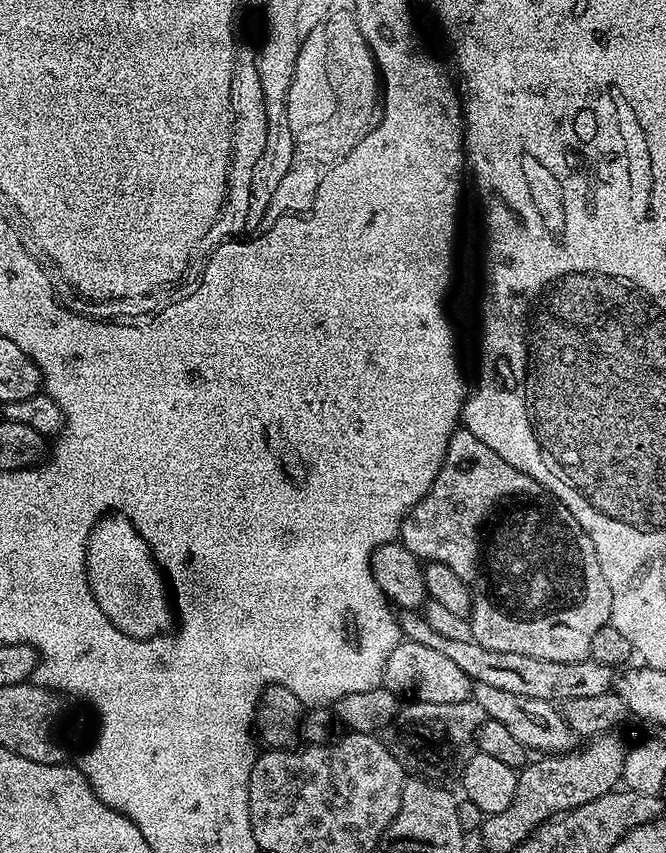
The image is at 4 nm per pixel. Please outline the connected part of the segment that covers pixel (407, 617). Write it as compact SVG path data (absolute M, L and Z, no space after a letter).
M404 610L399 613L400 635L404 640L418 642L418 646L430 646L438 654L446 654L450 662L456 663L468 679L486 686L495 686L509 694L522 694L526 698L542 698L563 702L574 698L591 698L606 694L614 688L614 670L602 662L579 660L578 662L550 662L542 658L530 658L526 654L506 654L502 650L486 650L486 646L475 640L457 642L454 638L442 638L430 627L430 622L419 611Z

